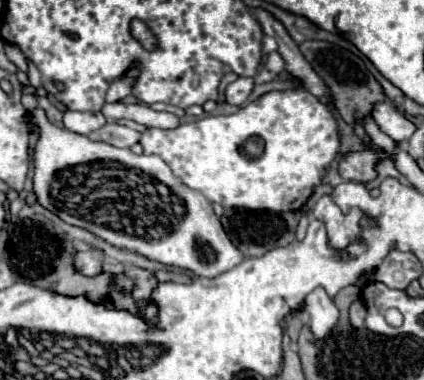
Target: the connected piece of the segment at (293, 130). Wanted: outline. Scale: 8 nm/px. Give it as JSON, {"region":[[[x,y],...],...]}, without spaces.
{"region":[[[285,90],[263,94],[229,116],[209,116],[181,124],[175,130],[149,128],[135,144],[141,144],[139,154],[161,156],[183,184],[199,190],[209,202],[219,202],[223,208],[291,212],[299,210],[311,196],[313,188],[321,184],[325,168],[339,152],[339,134],[333,114],[317,96],[307,90]]]}

